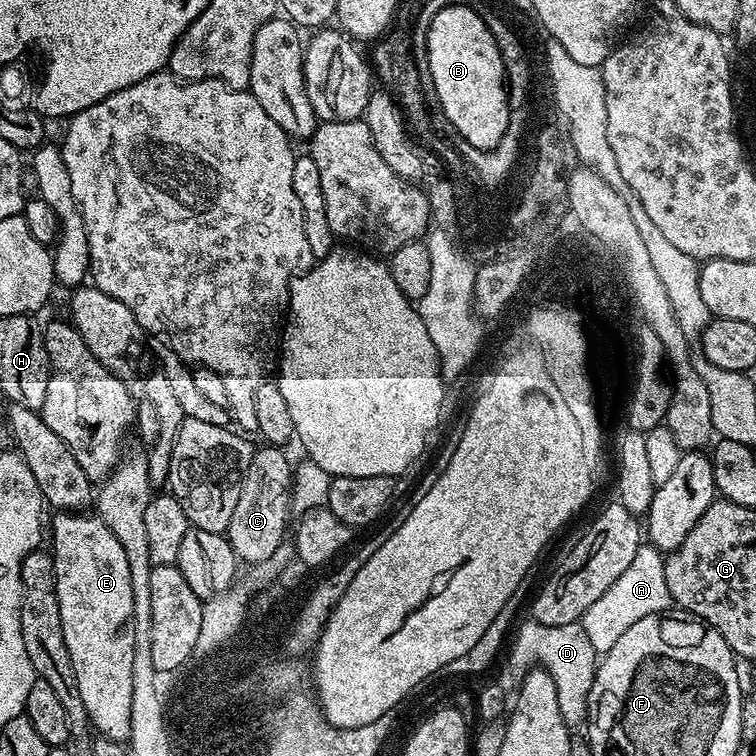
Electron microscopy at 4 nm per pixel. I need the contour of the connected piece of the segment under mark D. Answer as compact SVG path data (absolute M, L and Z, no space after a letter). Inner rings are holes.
M531 618L525 620L510 650L505 680L508 682L514 681L515 678L516 681L522 680L533 668L542 667L554 680L563 721L569 728L576 728L578 725L581 727L587 721L588 696L595 676L598 653L592 648L592 643L579 621L561 626L543 626L537 620Z

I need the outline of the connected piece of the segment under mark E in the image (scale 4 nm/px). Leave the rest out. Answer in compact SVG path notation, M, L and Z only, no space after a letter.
M77 512L53 515L50 551L54 562L58 610L66 650L70 650L70 662L74 666L74 678L78 678L78 694L82 694L88 723L106 739L124 742L130 734L130 702L134 690L134 590L130 590L130 566L126 563L122 542L110 534L110 526L106 526L99 515L88 515Z

